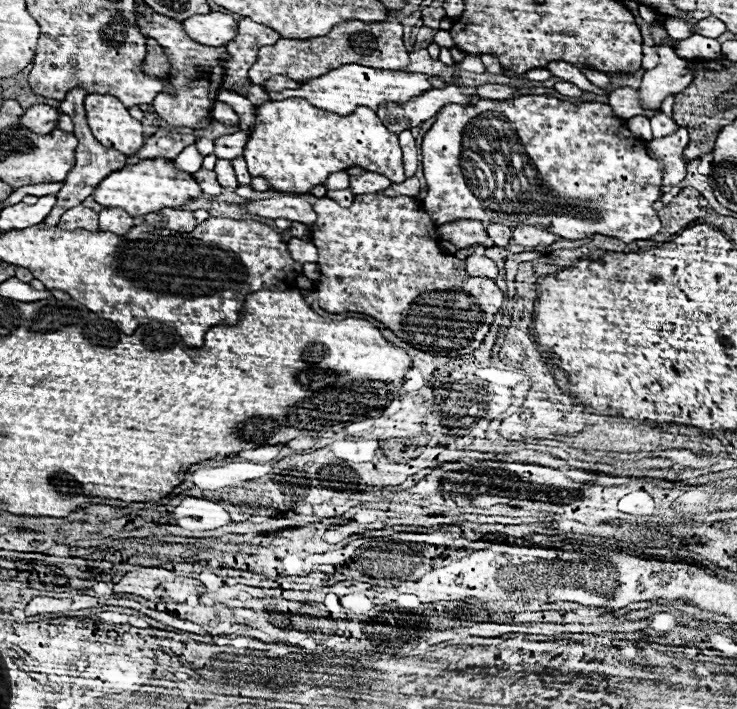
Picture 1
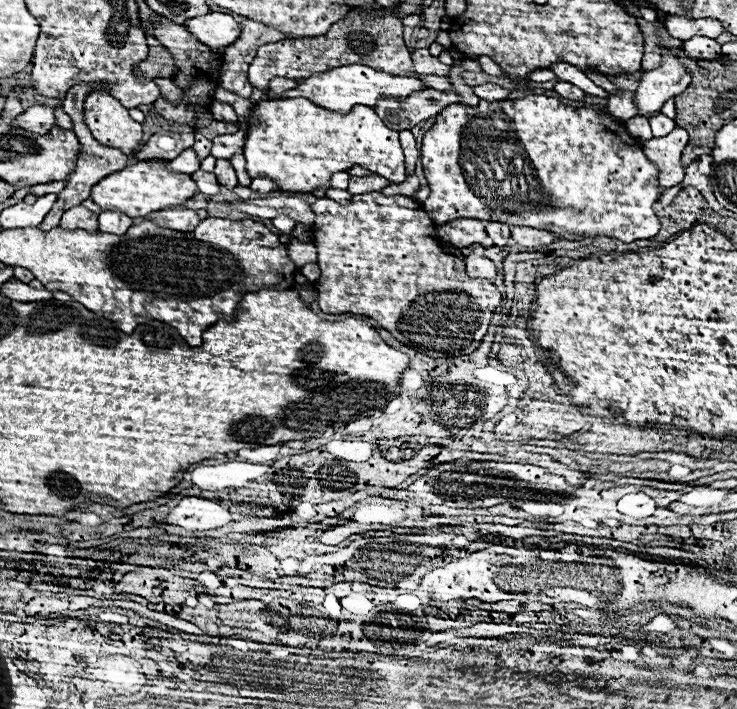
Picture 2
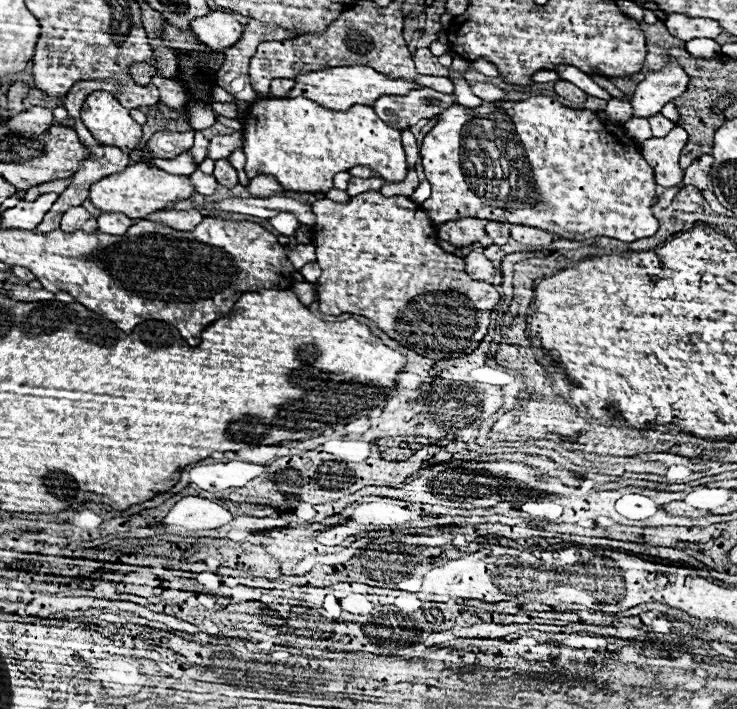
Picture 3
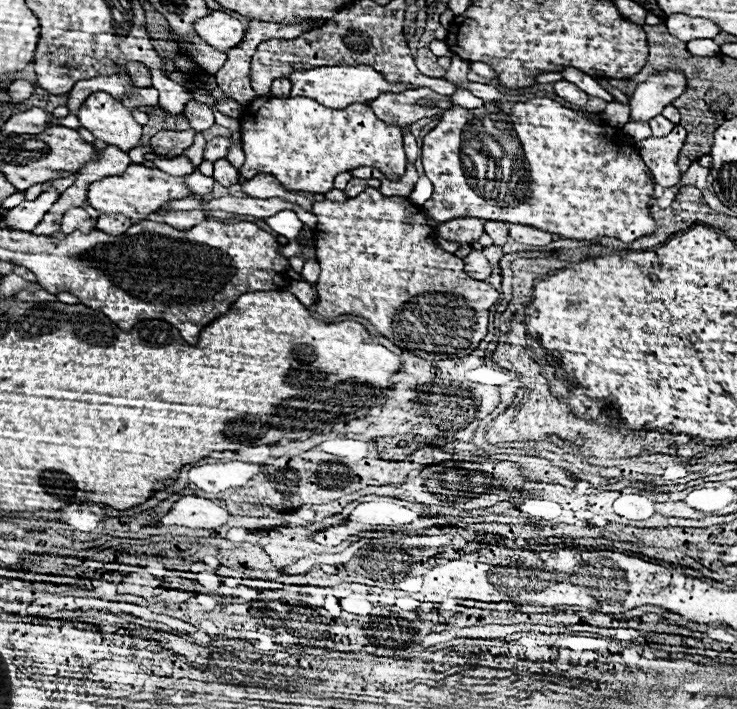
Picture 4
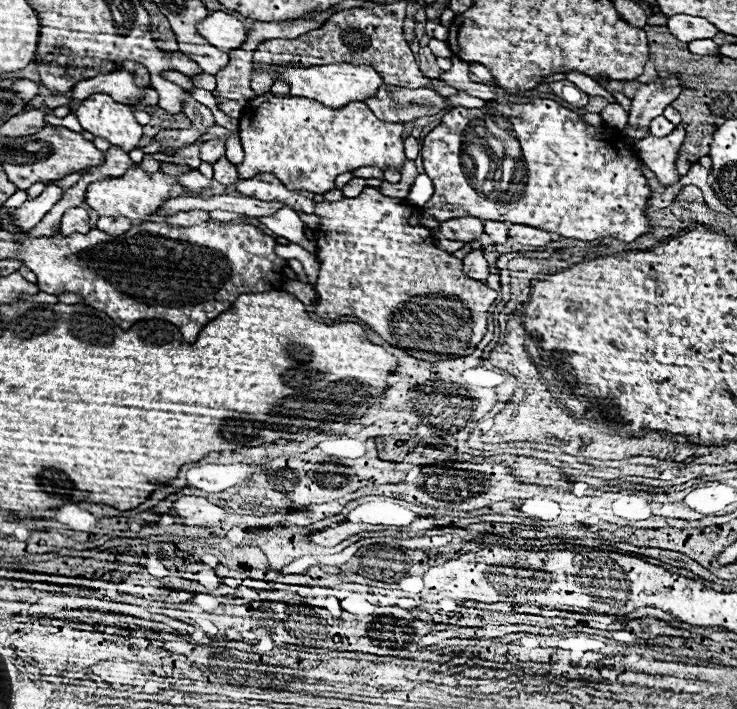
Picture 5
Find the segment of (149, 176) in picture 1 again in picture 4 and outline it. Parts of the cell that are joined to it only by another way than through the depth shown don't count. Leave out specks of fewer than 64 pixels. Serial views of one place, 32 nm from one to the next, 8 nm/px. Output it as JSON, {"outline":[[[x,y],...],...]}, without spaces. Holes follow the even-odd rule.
{"outline":[[[130,164],[124,174],[108,176],[90,184],[88,188],[88,202],[100,214],[124,214],[132,220],[144,220],[148,214],[162,210],[164,204],[170,200],[188,198],[192,190],[188,188],[186,180],[180,176],[170,176],[158,168],[146,168],[144,164]]]}

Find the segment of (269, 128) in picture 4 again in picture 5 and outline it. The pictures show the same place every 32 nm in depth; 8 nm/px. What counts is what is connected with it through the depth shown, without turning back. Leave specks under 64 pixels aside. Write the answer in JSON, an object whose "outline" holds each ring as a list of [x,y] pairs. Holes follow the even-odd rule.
{"outline":[[[272,94],[256,96],[244,108],[240,118],[240,140],[244,148],[244,162],[238,166],[238,176],[242,180],[254,178],[262,172],[274,174],[288,190],[308,190],[314,194],[324,194],[334,190],[334,178],[342,172],[352,172],[362,166],[378,166],[380,170],[402,170],[404,166],[404,126],[378,120],[372,110],[362,102],[352,102],[344,108],[326,108],[316,100],[308,98],[278,98]]]}

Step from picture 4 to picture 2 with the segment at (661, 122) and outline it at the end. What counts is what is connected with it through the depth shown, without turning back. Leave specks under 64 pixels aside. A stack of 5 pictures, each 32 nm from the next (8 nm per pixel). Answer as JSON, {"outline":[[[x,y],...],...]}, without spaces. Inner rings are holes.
{"outline":[[[654,114],[650,118],[650,126],[652,126],[652,132],[654,132],[654,138],[662,138],[666,134],[670,134],[674,128],[676,128],[676,122],[664,114]]]}

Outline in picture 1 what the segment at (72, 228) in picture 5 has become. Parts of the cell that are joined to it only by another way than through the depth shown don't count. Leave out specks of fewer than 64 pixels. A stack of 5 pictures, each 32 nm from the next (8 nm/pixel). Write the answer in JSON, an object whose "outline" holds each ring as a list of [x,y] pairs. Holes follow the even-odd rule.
{"outline":[[[74,206],[70,210],[66,210],[66,214],[60,218],[58,228],[62,230],[88,230],[88,232],[96,232],[98,230],[98,212],[86,208],[86,206]]]}

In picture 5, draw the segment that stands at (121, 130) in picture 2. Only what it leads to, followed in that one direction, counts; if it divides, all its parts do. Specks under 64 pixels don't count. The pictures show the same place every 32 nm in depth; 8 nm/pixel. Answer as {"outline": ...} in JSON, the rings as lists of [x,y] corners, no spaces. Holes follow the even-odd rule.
{"outline":[[[94,94],[74,114],[86,132],[108,140],[124,152],[134,150],[142,138],[142,126],[134,120],[132,108],[112,100],[108,94]]]}

